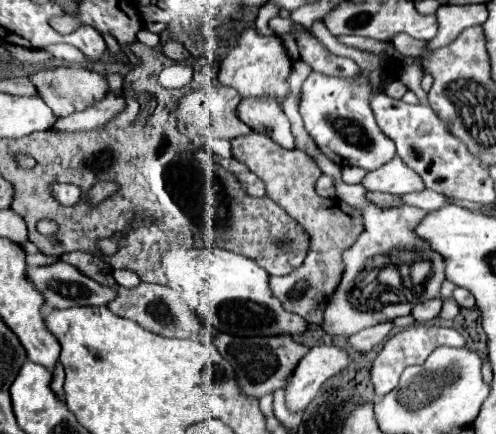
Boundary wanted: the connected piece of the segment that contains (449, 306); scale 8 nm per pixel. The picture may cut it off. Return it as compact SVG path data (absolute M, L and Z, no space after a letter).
M451 298L443 303L440 312L440 317L444 319L453 319L459 314L459 312L460 306L456 303L456 301L453 298Z

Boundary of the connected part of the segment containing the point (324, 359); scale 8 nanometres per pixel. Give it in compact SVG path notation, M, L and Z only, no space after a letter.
M314 346L298 362L294 372L288 376L288 384L284 386L286 406L292 412L304 410L310 400L316 396L318 388L344 370L350 364L350 356L346 350L336 346Z

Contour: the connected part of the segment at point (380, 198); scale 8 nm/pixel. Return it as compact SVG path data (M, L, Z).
M370 192L366 194L370 202L374 202L378 208L392 208L392 206L400 206L400 198L398 196L390 196L390 194L380 194L380 192Z

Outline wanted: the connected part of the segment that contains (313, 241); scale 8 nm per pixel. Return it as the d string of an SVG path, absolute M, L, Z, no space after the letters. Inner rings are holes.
M250 132L248 136L238 136L232 140L234 158L250 168L266 186L266 196L272 198L288 216L292 216L310 236L310 248L304 264L286 276L272 276L272 294L282 302L282 306L294 314L300 314L308 324L320 324L326 296L336 288L342 272L342 252L348 250L362 232L360 212L336 198L320 198L314 190L320 178L320 168L316 162L298 148L282 148L264 134Z

